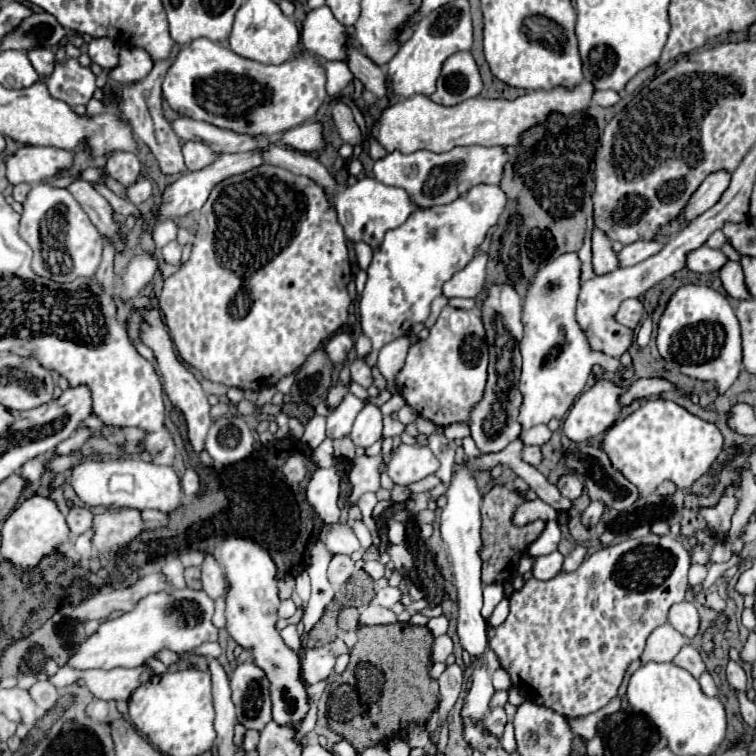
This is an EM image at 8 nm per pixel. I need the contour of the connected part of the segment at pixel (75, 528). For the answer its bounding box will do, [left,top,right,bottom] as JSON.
[67,506,93,534]

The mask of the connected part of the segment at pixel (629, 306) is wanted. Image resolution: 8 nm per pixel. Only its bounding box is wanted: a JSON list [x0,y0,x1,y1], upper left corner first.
[615,298,643,330]

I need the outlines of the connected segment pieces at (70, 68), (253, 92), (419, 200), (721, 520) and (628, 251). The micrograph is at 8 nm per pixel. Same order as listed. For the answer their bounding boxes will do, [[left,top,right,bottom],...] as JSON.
[[43,58,97,106],[163,38,327,136],[373,146,509,208],[699,484,739,540],[617,240,663,266]]

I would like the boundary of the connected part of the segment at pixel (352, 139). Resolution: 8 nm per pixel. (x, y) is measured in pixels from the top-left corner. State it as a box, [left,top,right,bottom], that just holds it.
[333,102,361,144]

